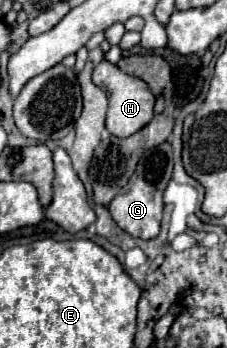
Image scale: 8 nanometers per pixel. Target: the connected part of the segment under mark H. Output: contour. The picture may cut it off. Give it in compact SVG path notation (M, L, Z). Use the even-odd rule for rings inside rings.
M103 60L101 64L97 64L93 68L93 84L103 88L107 92L107 98L109 98L109 110L107 110L107 118L105 118L105 126L107 126L109 134L113 134L117 138L127 138L151 122L155 96L143 80L127 76L115 64Z

